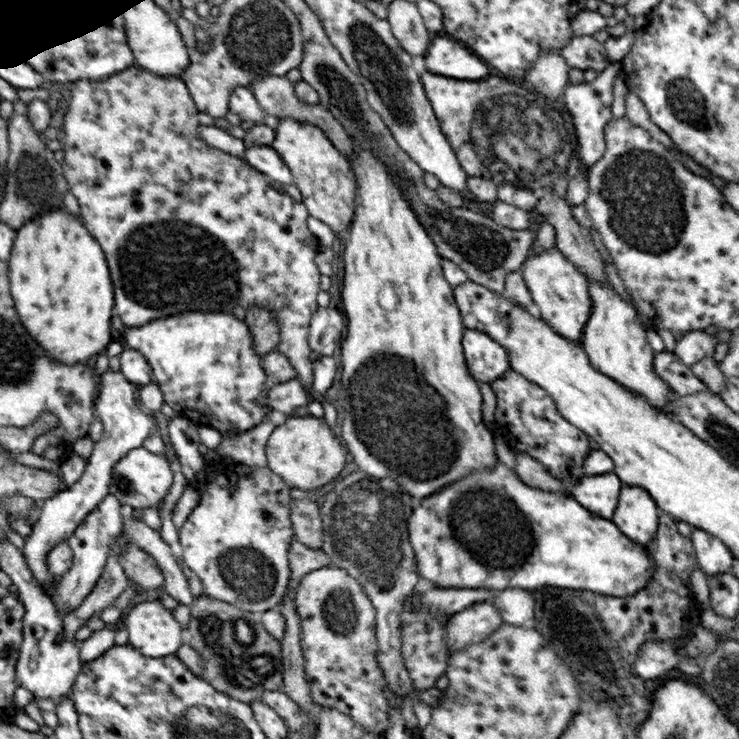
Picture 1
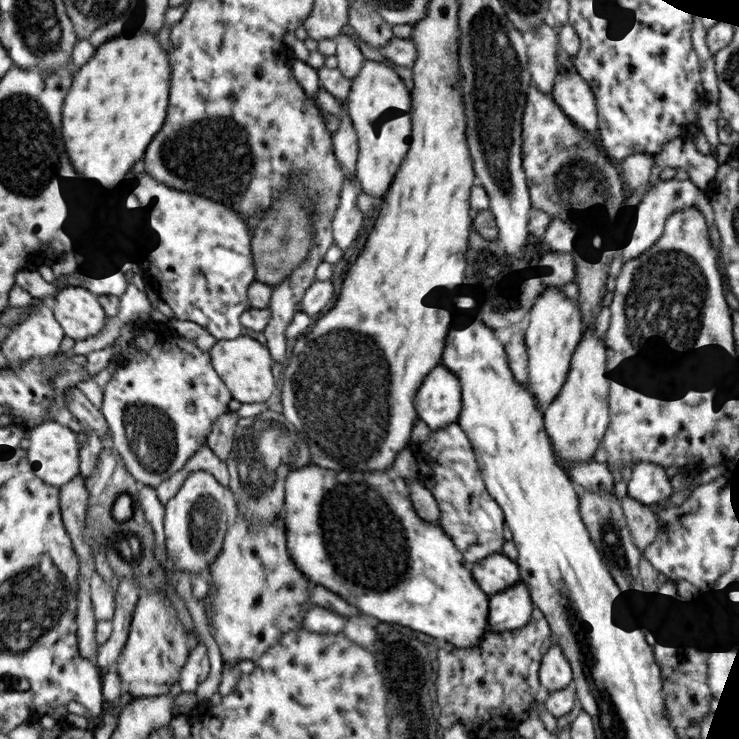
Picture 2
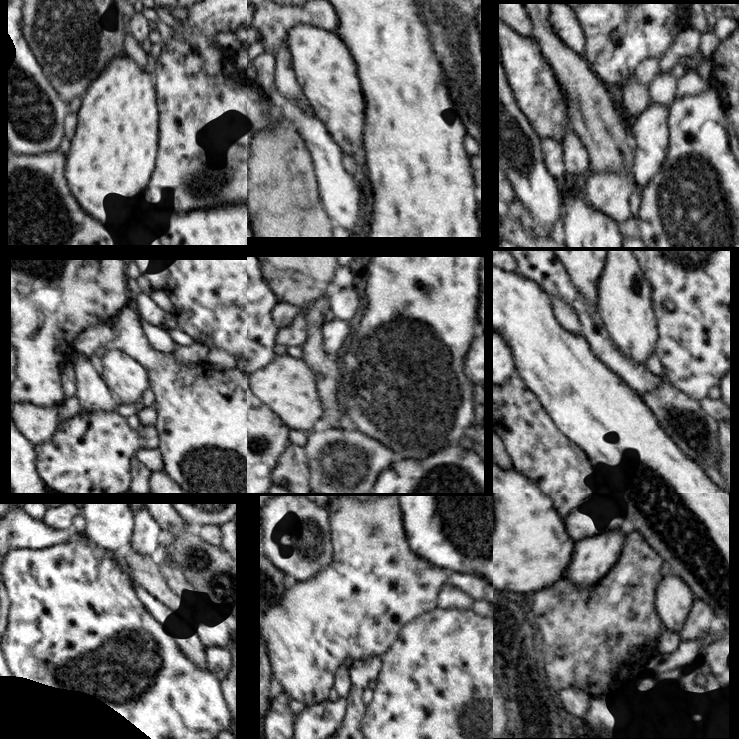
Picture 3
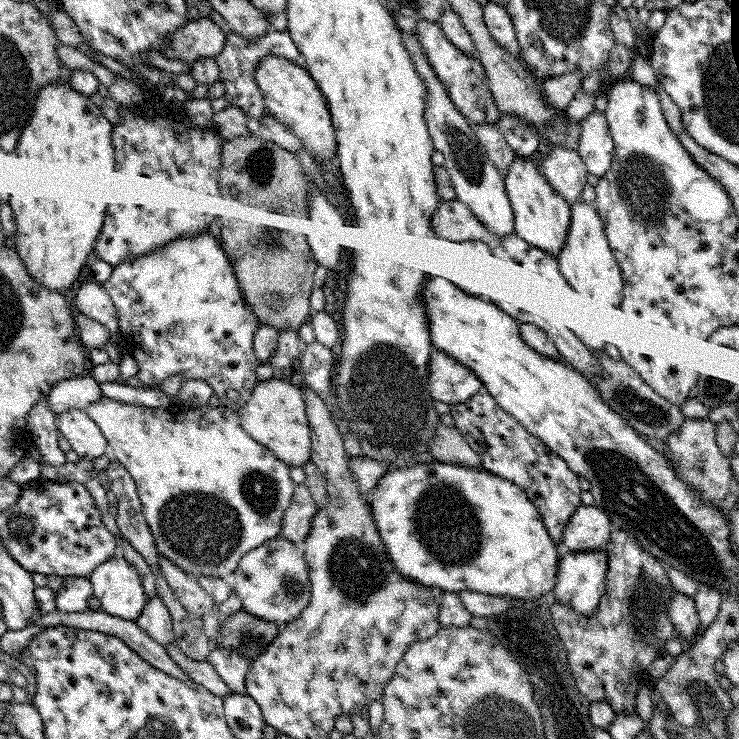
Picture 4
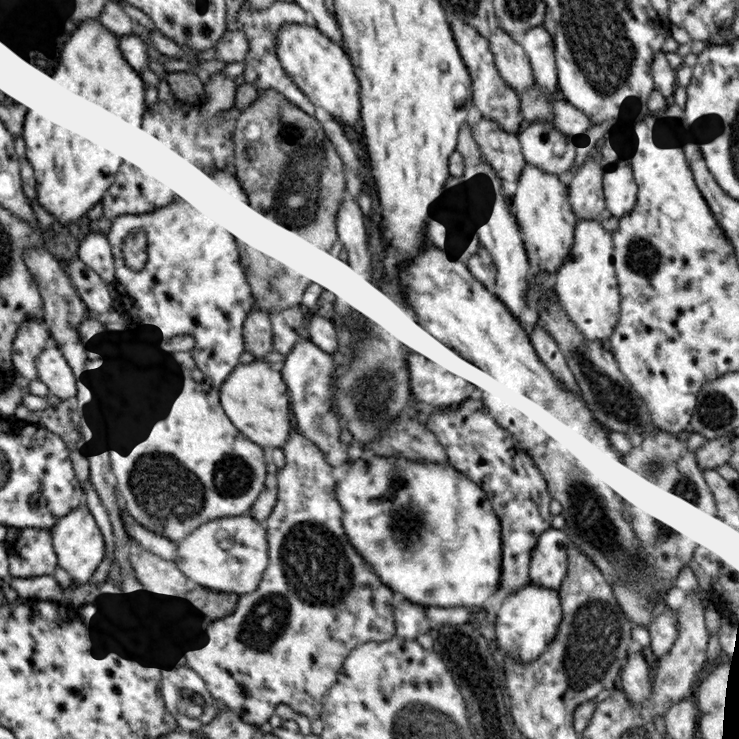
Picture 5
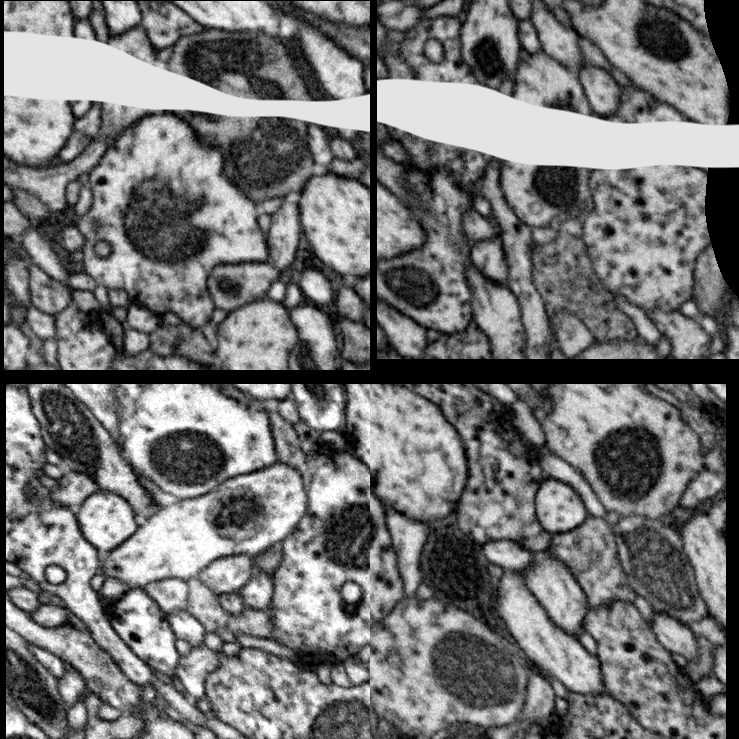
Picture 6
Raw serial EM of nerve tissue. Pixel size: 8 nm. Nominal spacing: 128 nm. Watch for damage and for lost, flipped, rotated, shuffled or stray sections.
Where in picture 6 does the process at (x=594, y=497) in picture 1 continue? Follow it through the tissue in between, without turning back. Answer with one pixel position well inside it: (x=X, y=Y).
(x=561, y=509)

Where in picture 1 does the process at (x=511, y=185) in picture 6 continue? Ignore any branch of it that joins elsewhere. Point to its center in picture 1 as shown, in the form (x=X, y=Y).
(x=615, y=343)

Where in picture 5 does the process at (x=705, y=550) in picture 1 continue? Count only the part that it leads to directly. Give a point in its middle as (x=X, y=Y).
(x=634, y=681)

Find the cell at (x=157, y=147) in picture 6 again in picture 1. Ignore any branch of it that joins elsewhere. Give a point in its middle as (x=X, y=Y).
(x=208, y=370)

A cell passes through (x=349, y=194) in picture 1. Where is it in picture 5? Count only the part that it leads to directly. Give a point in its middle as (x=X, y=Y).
(x=322, y=70)

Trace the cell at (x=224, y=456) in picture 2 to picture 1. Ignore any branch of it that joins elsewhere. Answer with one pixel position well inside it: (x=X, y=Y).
(x=307, y=519)

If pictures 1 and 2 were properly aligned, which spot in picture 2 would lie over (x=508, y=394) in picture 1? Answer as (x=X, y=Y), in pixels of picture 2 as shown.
(x=447, y=441)

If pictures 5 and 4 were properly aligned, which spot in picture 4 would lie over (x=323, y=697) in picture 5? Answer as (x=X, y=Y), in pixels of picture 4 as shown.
(x=382, y=704)

